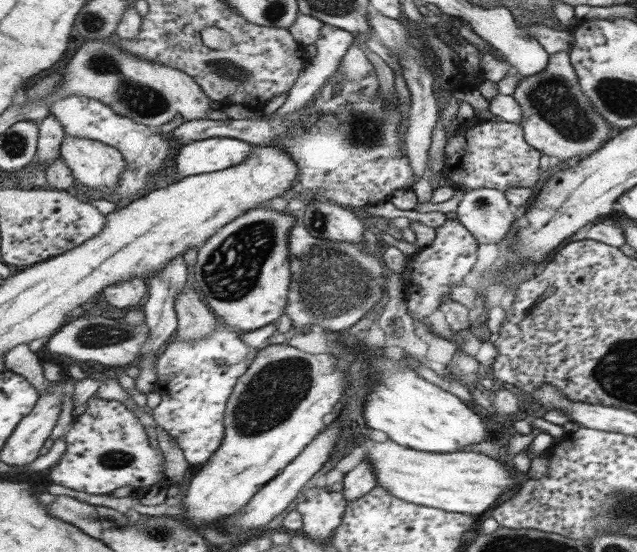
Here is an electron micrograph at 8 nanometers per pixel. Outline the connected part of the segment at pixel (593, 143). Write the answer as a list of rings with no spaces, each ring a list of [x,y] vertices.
[[[567,52],[550,54],[544,69],[517,81],[511,95],[520,106],[524,141],[543,157],[563,161],[594,153],[610,137],[611,125],[594,109],[578,83]]]

